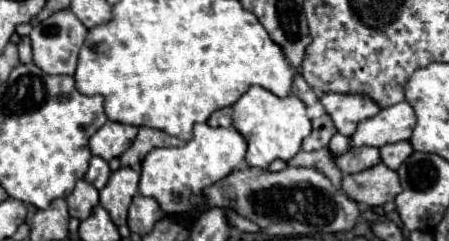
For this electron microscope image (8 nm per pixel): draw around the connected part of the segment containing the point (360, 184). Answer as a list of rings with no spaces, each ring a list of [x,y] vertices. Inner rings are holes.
[[[376,164],[358,174],[344,176],[342,190],[350,200],[362,202],[366,206],[384,206],[402,192],[398,174],[384,164]]]

